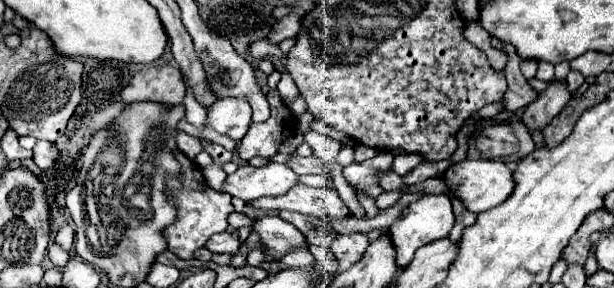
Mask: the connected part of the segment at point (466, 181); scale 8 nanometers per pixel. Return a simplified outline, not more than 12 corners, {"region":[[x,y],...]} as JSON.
{"region":[[462,160],[442,174],[448,194],[480,214],[514,190],[496,160]]}

